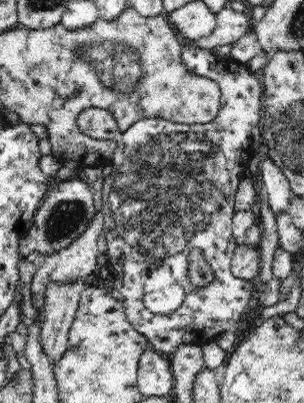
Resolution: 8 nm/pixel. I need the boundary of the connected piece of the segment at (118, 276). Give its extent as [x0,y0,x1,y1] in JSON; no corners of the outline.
[101,43,263,356]

